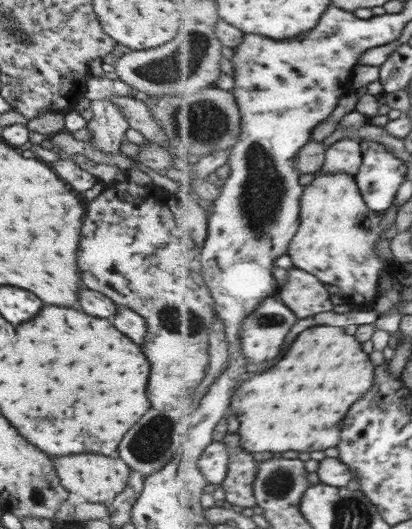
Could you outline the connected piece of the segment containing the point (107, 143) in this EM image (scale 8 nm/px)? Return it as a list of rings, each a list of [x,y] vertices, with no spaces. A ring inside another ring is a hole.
[[[103,99],[92,100],[90,109],[92,115],[88,118],[86,128],[92,135],[90,141],[92,141],[94,147],[100,149],[103,153],[122,153],[121,141],[123,141],[123,135],[125,135],[125,131],[129,129],[130,125],[119,107],[111,103],[109,99]]]

